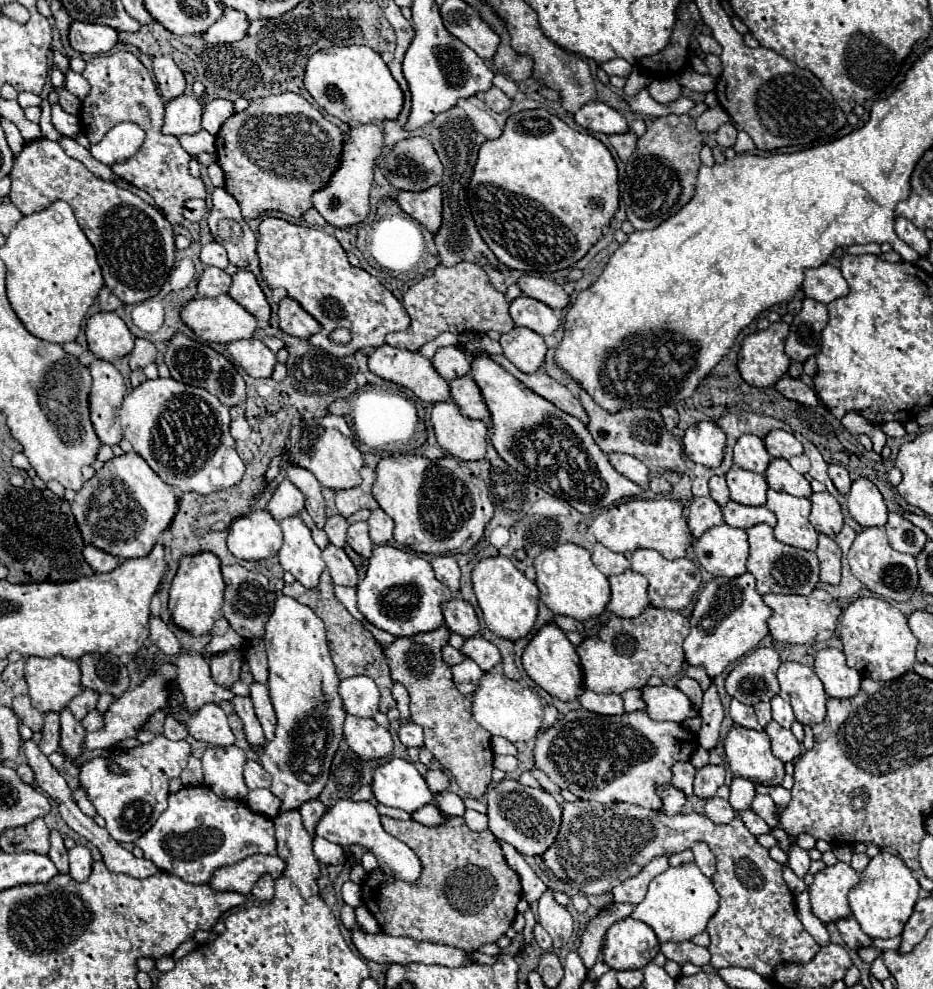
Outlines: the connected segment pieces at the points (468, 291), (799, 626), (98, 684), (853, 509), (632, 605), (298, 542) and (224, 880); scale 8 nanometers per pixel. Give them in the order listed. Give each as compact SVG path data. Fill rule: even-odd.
M459 262L451 268L437 266L431 276L425 276L415 286L403 294L403 308L411 318L411 326L405 332L387 334L385 342L401 350L419 350L423 344L437 338L441 332L489 332L497 330L499 334L511 332L515 328L513 318L509 316L509 302L505 294L499 294L487 272L473 262Z
M815 588L809 596L783 596L783 594L765 594L763 602L773 610L773 616L767 620L769 634L777 642L787 644L813 644L821 640L829 640L835 634L837 618L841 614L841 606L837 600L825 592Z
M85 654L79 658L79 668L83 686L97 690L99 694L109 692L121 696L129 688L127 668L115 654Z
M859 478L853 482L847 498L847 508L851 516L861 526L885 526L887 524L887 508L879 488L867 478Z
M625 570L619 576L611 576L611 600L607 610L621 618L635 618L639 616L649 604L649 594L647 594L647 578L643 574L637 574L633 570Z
M299 516L281 520L281 530L285 538L279 550L279 562L283 570L291 572L305 588L315 588L321 572L325 570L325 562L319 546L313 542L311 530Z
M255 854L255 856L249 856L237 864L233 864L233 866L217 870L215 876L211 878L209 886L213 890L231 890L231 892L249 894L253 884L263 874L271 874L273 878L279 878L279 876L283 876L285 866L287 864L279 856Z

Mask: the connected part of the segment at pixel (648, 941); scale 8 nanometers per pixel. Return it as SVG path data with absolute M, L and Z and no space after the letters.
M623 918L605 934L603 956L613 970L635 970L647 966L659 954L659 938L645 922Z

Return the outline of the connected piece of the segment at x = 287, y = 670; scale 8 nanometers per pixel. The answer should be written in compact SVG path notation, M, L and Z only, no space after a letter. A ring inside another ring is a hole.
M279 594L273 614L265 624L265 646L269 656L269 694L277 712L277 730L275 740L267 742L259 758L261 766L271 774L273 784L271 792L283 800L281 810L299 808L303 802L313 800L321 794L329 778L331 758L337 752L339 742L343 740L343 722L347 712L343 710L343 700L339 698L339 676L329 654L323 620L305 604L295 602L293 598Z

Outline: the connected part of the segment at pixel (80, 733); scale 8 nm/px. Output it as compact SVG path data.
M69 708L61 710L59 716L61 716L61 748L69 754L69 758L75 758L81 754L81 742L85 738L85 728L71 714Z

